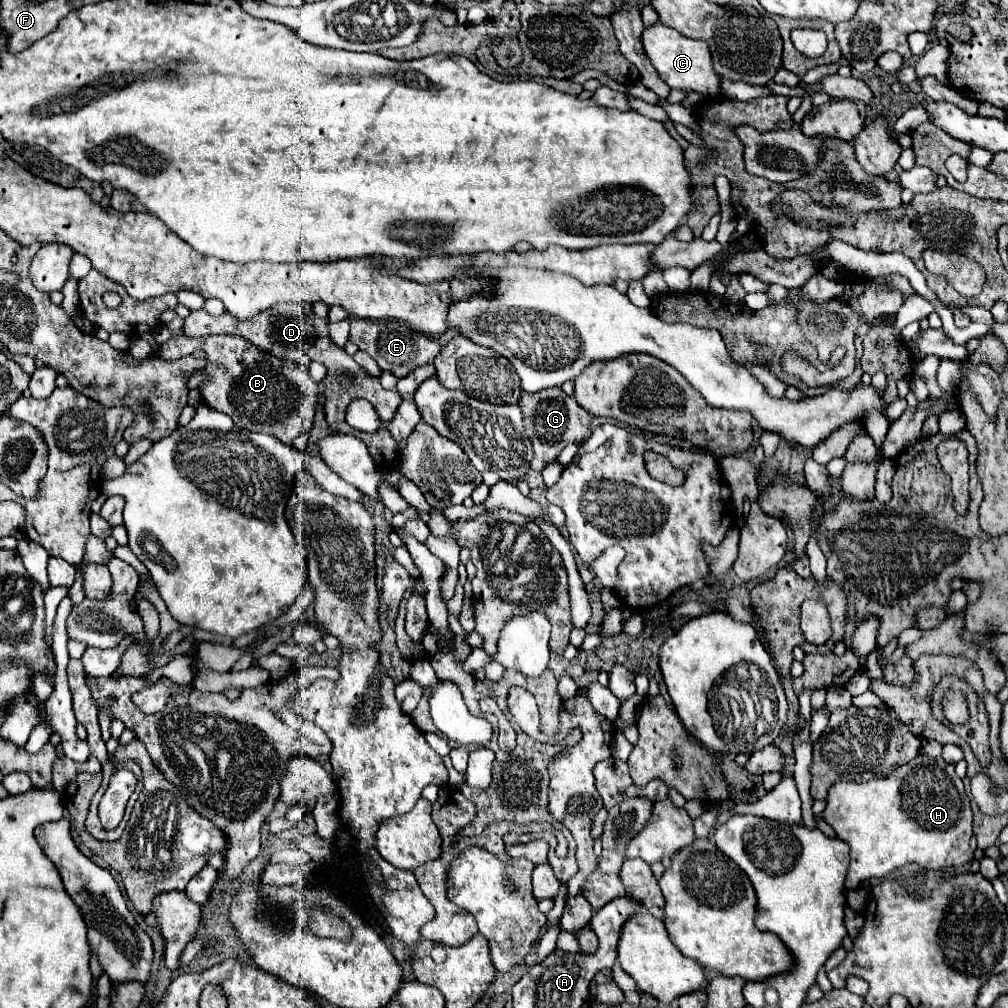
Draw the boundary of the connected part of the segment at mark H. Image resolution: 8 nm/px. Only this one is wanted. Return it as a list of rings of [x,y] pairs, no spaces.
[[[918,755],[914,757],[908,765],[902,765],[900,769],[892,771],[890,777],[884,777],[884,779],[872,779],[872,781],[866,781],[866,783],[854,783],[854,781],[838,781],[836,785],[832,785],[830,793],[828,793],[828,805],[822,813],[822,819],[836,831],[836,835],[846,841],[850,845],[850,869],[848,869],[848,875],[846,875],[846,889],[858,889],[864,881],[868,879],[880,879],[884,875],[888,875],[890,871],[898,869],[898,867],[904,867],[906,863],[918,863],[920,867],[924,869],[946,869],[946,867],[954,867],[954,865],[966,865],[972,861],[974,857],[974,851],[970,849],[970,837],[972,837],[972,811],[970,811],[970,801],[964,793],[964,783],[962,779],[954,773],[954,765],[952,763],[946,763],[942,761],[942,757],[928,757],[928,755]]]

